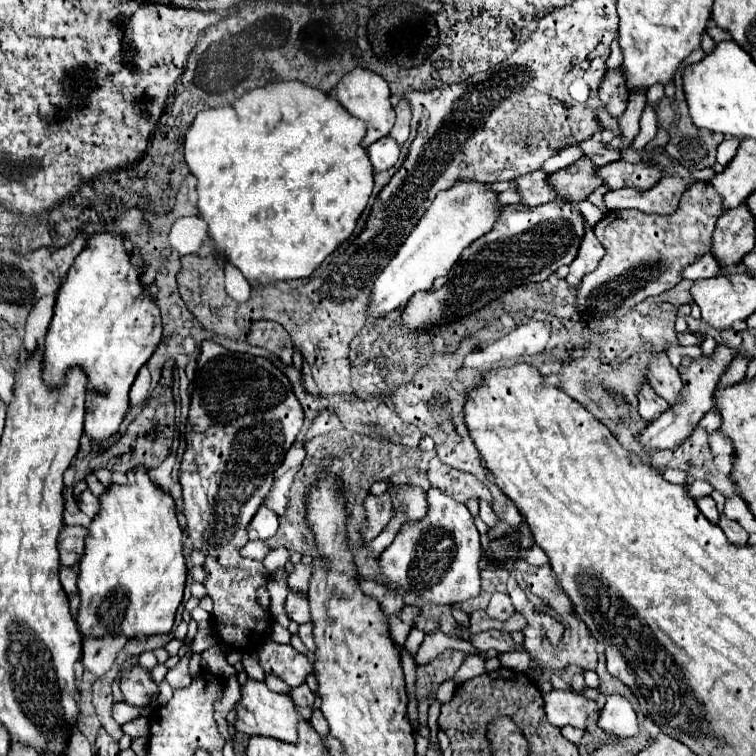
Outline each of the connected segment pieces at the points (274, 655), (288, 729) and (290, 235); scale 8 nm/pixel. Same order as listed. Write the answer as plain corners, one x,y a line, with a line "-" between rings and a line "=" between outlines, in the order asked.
265,637
263,643
257,647
259,661
267,671
279,675
289,687
297,687
305,683
305,677
313,673
313,665
307,657
295,651
291,645
279,645
270,637
=
247,681
247,685
243,685
241,691
243,691
243,695
241,695
241,711
237,715
237,731
247,733
247,735
275,737
275,739
287,741
287,743
297,743
299,723
309,723
309,721
297,711
297,707
289,699
289,695
275,693
261,681
=
281,81
275,85
259,87
255,91
247,91
247,95
243,95
243,99
237,99
233,105
197,113
185,135
185,163
191,175
197,179
197,211
209,227
209,239
217,251
217,261
225,261
237,267
251,287
273,281
309,277
323,263
325,257
337,251
339,245
351,237
357,219
361,217
373,191
373,167
367,159
367,151
359,147
359,139
363,139
363,123
359,123
359,119
351,119
351,115
347,115
347,111
343,111
343,107
339,107
333,97
325,95
319,89
301,85
299,81

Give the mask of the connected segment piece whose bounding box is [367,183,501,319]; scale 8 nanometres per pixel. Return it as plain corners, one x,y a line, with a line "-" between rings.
457,183
455,187
441,191
431,207
425,211
423,219
419,219
417,227
399,247
397,255
377,275
367,305
367,317
381,319
397,307
405,307
413,293
429,291
437,277
447,275
447,271
459,259
461,251
471,241
491,231
493,221
499,217
501,211
495,197
497,195
493,191
487,191
483,183

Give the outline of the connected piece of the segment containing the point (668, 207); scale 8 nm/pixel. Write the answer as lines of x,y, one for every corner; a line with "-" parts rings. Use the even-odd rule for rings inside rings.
663,177
649,191
635,189
617,189
605,193
605,205
609,209
637,209
641,213
669,215
675,211
687,183
681,177

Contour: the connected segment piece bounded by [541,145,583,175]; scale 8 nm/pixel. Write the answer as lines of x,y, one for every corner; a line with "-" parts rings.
575,145
575,147
565,147
563,151
555,153
551,159
547,159
547,161
541,165
541,171
545,171
547,175
549,175
549,173
555,173
555,171
559,171
559,169
569,167
571,163
575,163
581,155
583,155
583,153
579,151
579,145

